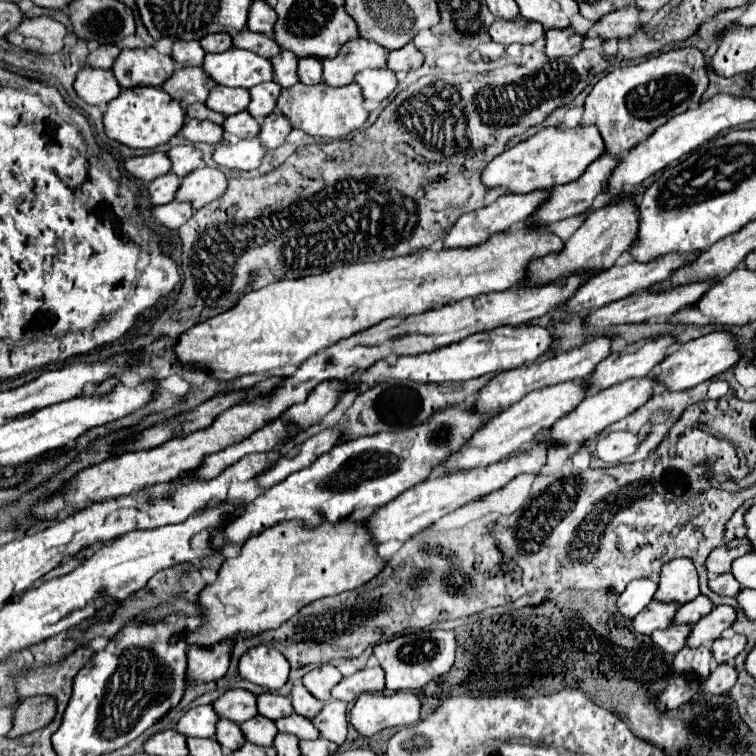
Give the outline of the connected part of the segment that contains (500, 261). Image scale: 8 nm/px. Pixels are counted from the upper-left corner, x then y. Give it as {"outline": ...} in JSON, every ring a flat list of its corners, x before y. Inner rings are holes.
{"outline":[[515,228,499,232,477,248,419,250,401,258,349,264,317,276,279,280,241,296,231,310,183,332,175,344,175,358,181,366,203,368,209,378,223,382,273,368,297,368,315,352,385,318,421,314,467,296,509,290,525,280,525,268,531,258,541,258,561,248,563,240,555,234]]}

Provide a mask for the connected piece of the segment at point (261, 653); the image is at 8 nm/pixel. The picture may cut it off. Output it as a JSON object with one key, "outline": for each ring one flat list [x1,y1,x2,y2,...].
{"outline":[[253,646,239,660,239,674,255,684,279,690,289,678,289,662,281,652,269,646]]}

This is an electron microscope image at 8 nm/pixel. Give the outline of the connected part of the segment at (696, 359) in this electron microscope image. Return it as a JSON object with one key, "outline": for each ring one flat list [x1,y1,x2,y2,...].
{"outline":[[711,332,707,336,701,336,697,340,691,340,683,346,679,346,679,350,671,356,667,356,659,366,657,366,657,374,655,374,655,382,665,386,669,392,681,392,681,390,689,390,695,388,697,384,711,380,713,376,719,376,721,372,725,372,729,366,733,366,739,360,739,352,735,350,735,342,729,334,725,332]]}

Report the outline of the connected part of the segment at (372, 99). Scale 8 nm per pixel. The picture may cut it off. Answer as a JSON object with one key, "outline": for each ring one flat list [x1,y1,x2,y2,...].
{"outline":[[365,70,355,76,355,82,363,88,365,108,368,112,376,110,382,100,391,96,397,88,397,76,389,70]]}

